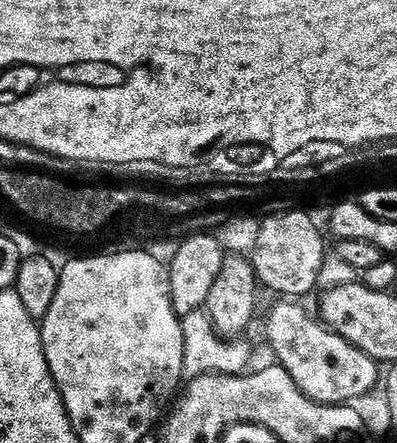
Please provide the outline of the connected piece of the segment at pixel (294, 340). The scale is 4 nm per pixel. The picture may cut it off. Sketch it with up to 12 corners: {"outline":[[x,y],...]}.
{"outline":[[298,300],[267,317],[274,360],[319,405],[380,384],[380,362]]}

